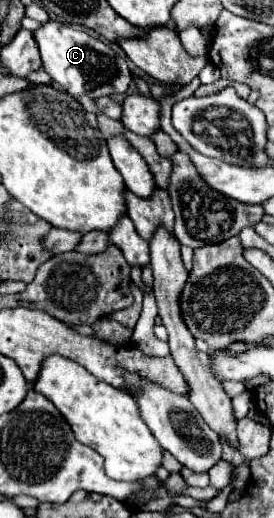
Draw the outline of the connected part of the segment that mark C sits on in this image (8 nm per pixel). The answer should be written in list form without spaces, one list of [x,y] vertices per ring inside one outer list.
[[[47,21],[41,29],[35,31],[35,41],[41,51],[41,61],[45,71],[53,77],[55,83],[67,89],[71,95],[87,95],[99,99],[105,95],[123,95],[131,85],[131,71],[127,61],[117,57],[111,47],[91,37],[85,29],[63,25],[59,21]]]

